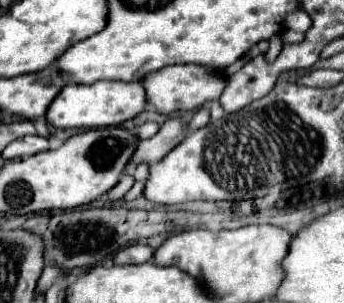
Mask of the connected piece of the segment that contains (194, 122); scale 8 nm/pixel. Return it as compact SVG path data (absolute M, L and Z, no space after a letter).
M200 108L200 110L196 110L194 114L192 114L192 118L188 120L188 124L186 124L186 130L198 130L198 128L202 128L202 126L206 126L208 124L208 120L210 120L210 116L208 116L208 108Z

